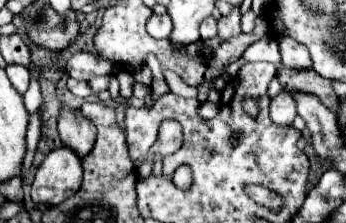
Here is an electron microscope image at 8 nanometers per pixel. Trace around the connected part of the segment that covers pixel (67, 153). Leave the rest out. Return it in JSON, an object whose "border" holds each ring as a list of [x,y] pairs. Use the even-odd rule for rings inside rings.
{"border":[[[53,149],[37,169],[31,199],[39,205],[59,205],[81,187],[81,159],[69,149]]]}

